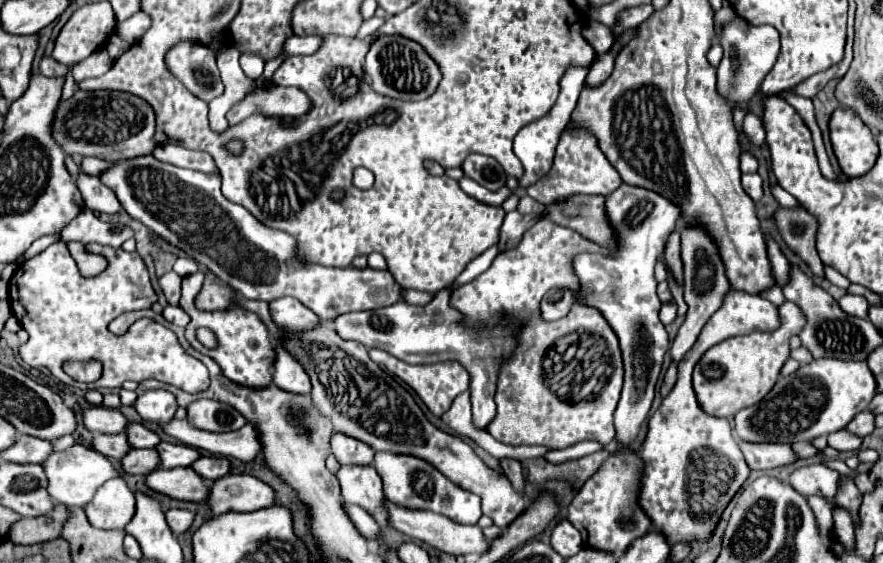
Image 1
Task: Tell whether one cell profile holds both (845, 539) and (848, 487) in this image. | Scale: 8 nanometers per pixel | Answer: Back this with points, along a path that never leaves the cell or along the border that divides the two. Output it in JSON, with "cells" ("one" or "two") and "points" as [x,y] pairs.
{"cells":"two","points":[[837,506],[843,507],[843,510],[850,511],[852,521],[856,525]]}

